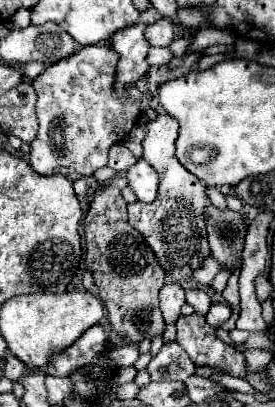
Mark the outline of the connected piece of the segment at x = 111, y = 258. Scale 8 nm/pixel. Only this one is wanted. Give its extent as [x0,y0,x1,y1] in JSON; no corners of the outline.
[84,186,166,342]

